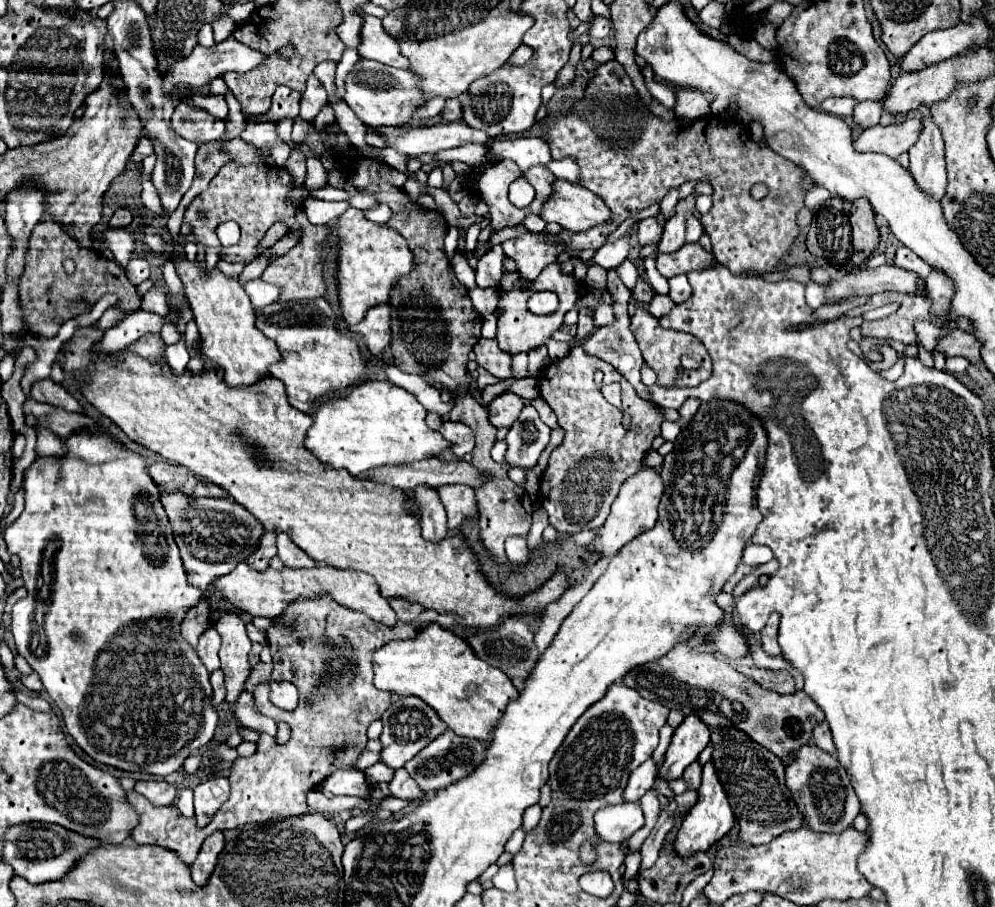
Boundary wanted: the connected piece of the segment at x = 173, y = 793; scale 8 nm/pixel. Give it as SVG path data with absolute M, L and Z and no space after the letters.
M164 780L136 782L136 792L146 796L156 806L172 806L178 796L178 788L174 784L166 784Z

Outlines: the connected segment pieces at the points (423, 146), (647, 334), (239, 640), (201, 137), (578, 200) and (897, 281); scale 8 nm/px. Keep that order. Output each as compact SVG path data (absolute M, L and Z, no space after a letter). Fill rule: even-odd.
M440 122L434 126L424 126L424 128L380 128L380 134L390 142L390 146L406 156L420 156L420 154L436 154L440 150L450 150L450 148L458 148L462 144L474 142L474 144L486 144L490 140L490 136L482 130L474 130L468 128L464 122Z
M638 310L632 320L630 320L630 330L634 332L638 344L640 344L640 350L642 350L642 356L646 360L646 364L656 372L658 376L658 386L664 386L664 388L684 388L684 386L698 386L700 382L704 382L710 372L712 372L712 364L710 364L710 356L706 352L706 348L692 336L692 334L686 334L686 332L676 332L676 330L664 330L660 328L658 320L654 316L650 316L648 312L644 310ZM682 356L692 356L694 360L700 362L700 368L698 370L686 370L682 368L680 364L680 358Z
M222 614L216 624L216 630L222 636L220 660L222 672L226 676L226 702L234 714L234 704L238 696L246 690L246 680L252 670L248 664L248 652L252 642L246 634L244 622L236 614Z
M180 102L174 108L170 124L178 136L182 136L190 142L196 142L196 144L210 142L210 140L220 138L224 134L222 120L214 118L212 114L208 114L204 110L196 110L194 106L184 104L184 102Z
M556 178L552 194L542 206L540 218L546 222L558 222L562 228L572 232L582 232L596 224L604 224L610 218L610 210L586 188L564 178Z
M880 266L880 268L856 268L846 276L832 280L826 288L828 302L842 302L852 296L874 296L886 290L894 292L916 292L918 276L914 272L902 270L898 266Z

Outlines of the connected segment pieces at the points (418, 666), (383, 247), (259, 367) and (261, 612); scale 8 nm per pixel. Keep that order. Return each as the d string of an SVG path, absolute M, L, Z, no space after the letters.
M438 624L422 626L414 638L384 644L374 652L372 668L376 688L398 696L418 696L452 732L468 738L486 740L508 702L518 698L518 690L504 672L478 660L466 640Z
M348 208L332 226L334 244L338 248L336 258L336 282L338 282L338 298L340 310L346 324L358 324L364 318L364 312L376 304L388 302L390 290L396 280L414 268L412 252L406 240L392 232L386 224L374 224L364 218L362 210Z
M184 256L174 258L174 266L184 284L188 306L200 328L202 354L224 368L224 380L228 386L248 386L260 380L264 372L268 372L268 364L280 360L280 352L272 340L256 330L252 302L238 280L226 278L218 268L206 272L202 262L190 262Z
M238 564L228 576L222 576L220 580L214 580L214 588L224 594L224 598L228 602L232 602L238 608L244 608L246 612L250 612L252 616L282 616L286 612L286 608L300 600L300 598L318 598L318 596L332 596L334 602L338 602L340 606L346 606L350 610L356 612L364 612L368 618L382 622L386 626L394 626L396 624L396 614L390 608L388 600L380 596L376 582L372 580L372 576L368 574L360 574L354 570L338 570L326 564L320 564L312 570L272 570L270 572L252 572L248 568L248 564Z

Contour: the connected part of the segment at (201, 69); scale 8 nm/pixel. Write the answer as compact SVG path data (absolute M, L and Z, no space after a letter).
M232 36L220 44L214 44L210 48L196 44L192 48L192 52L180 60L176 60L166 72L164 72L164 80L170 82L174 88L204 88L208 86L214 78L218 78L224 72L236 70L236 72L248 72L252 68L256 68L256 64L260 64L260 60L264 60L264 56L260 56L260 52L236 42Z

